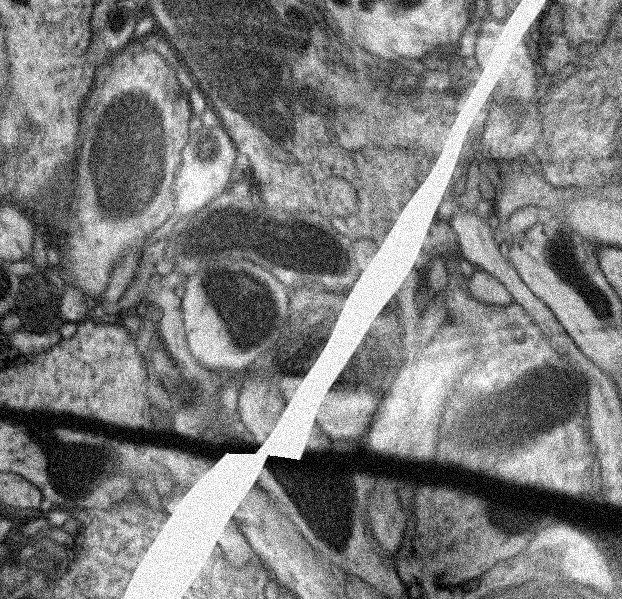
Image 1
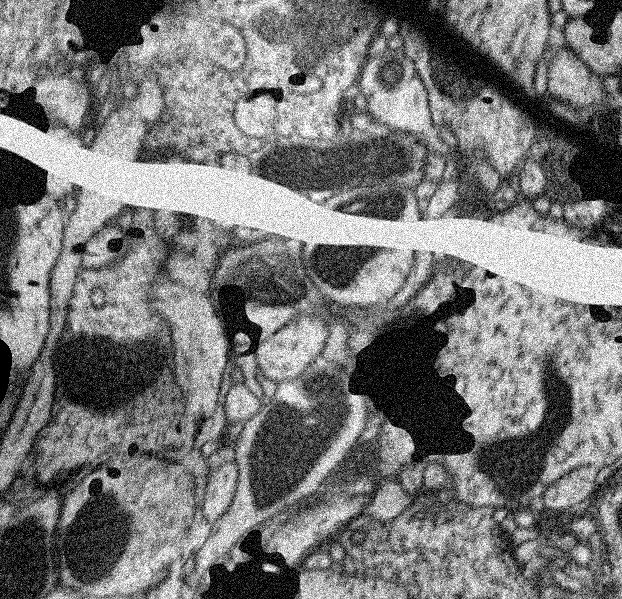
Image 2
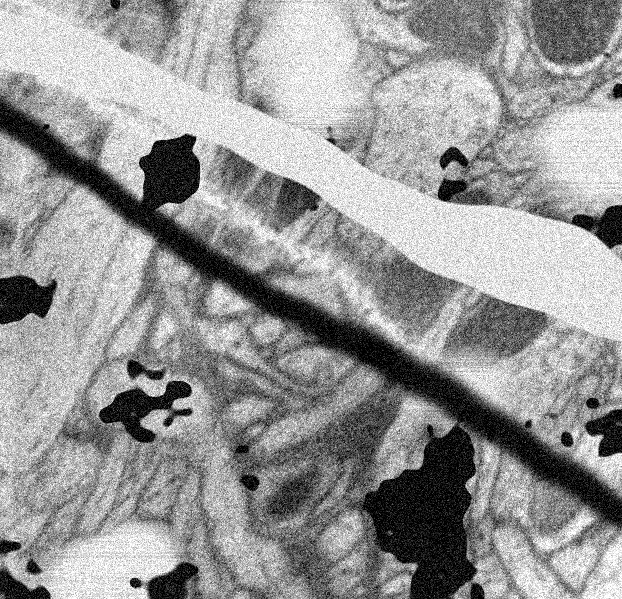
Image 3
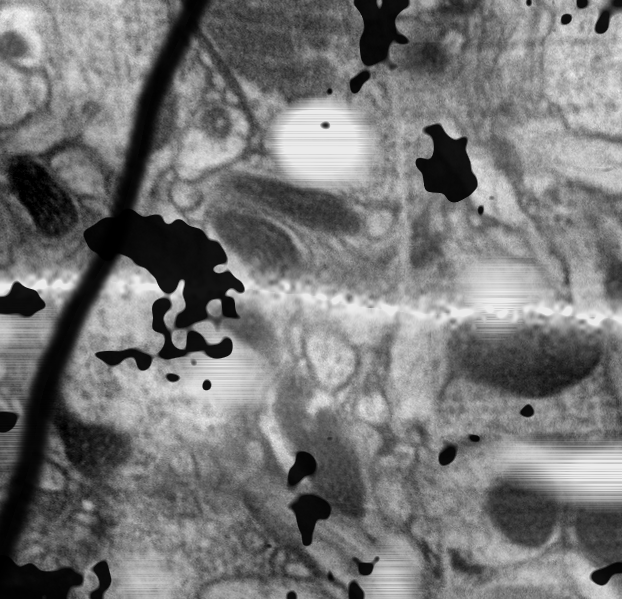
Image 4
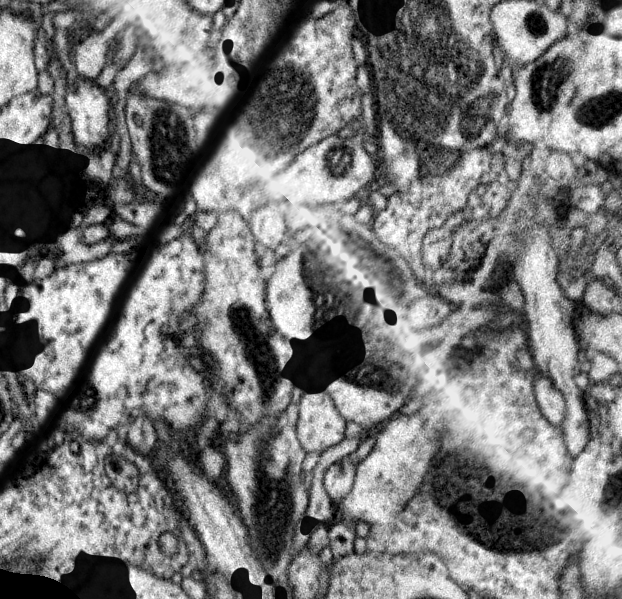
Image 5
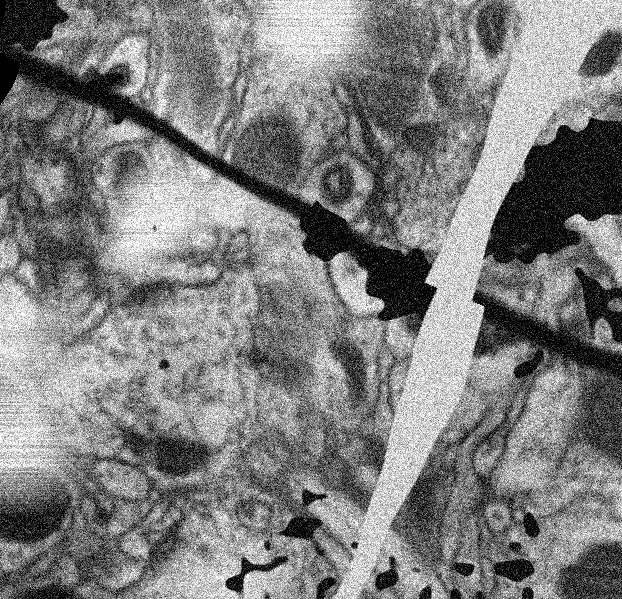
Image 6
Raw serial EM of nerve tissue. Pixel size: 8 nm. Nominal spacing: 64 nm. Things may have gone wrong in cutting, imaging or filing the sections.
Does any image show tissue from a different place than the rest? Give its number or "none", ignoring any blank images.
3

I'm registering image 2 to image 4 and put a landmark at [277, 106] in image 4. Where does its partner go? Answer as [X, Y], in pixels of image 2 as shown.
[332, 60]

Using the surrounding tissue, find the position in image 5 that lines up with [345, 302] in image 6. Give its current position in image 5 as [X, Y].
[273, 320]

